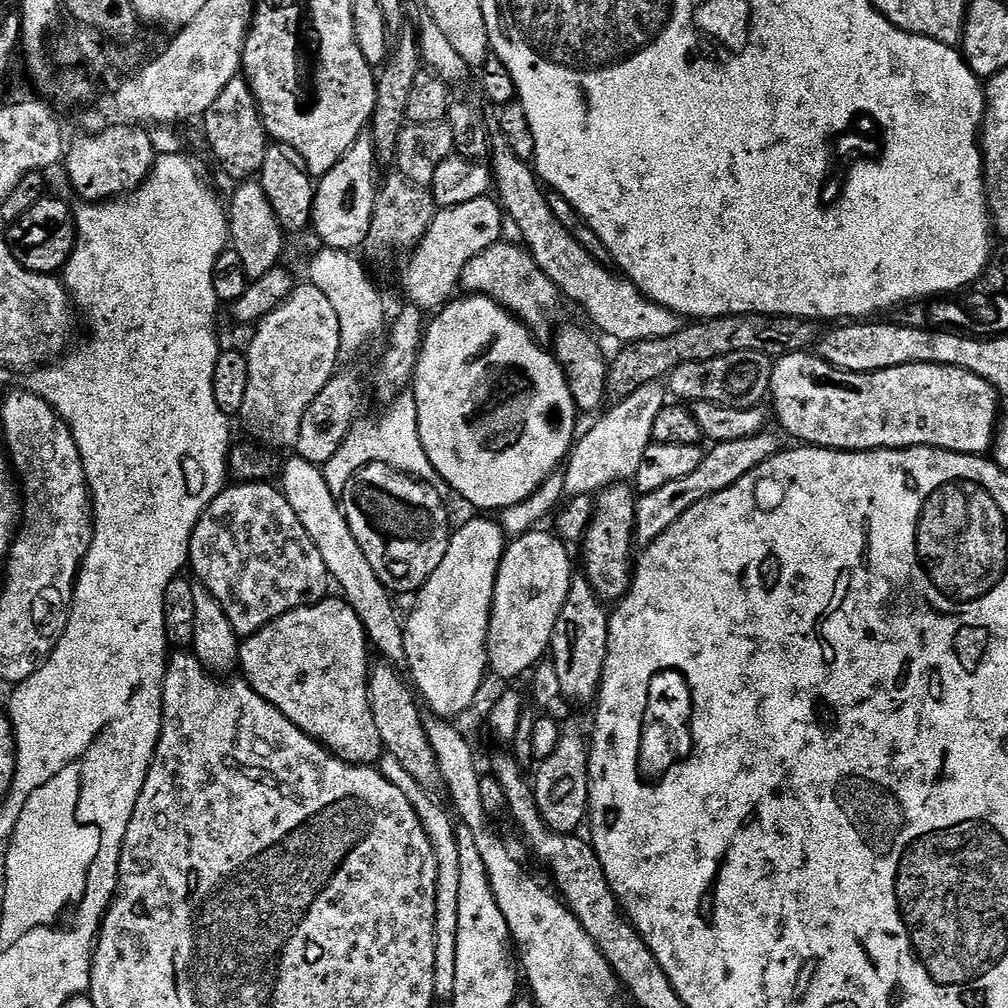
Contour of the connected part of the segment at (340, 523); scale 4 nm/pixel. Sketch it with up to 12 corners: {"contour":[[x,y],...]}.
{"contour":[[293,455],[282,495],[371,643],[405,663],[387,588],[321,469]]}

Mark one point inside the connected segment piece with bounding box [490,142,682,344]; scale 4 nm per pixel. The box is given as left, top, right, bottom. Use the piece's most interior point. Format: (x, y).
(614, 303)

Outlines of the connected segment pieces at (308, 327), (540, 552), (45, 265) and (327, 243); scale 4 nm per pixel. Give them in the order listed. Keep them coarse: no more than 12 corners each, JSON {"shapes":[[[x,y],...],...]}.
{"shapes":[[[293,287],[246,349],[238,420],[295,449],[342,359],[337,312]],[[531,530],[505,547],[487,645],[504,680],[552,647],[569,545]],[[41,198],[7,229],[26,270],[56,274],[76,245],[76,213]],[[361,138],[319,177],[310,228],[323,247],[367,241],[378,191]]]}

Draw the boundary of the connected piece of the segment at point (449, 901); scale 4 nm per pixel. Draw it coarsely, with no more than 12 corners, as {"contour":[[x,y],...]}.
{"contour":[[393,755],[383,776],[431,842],[438,1002],[453,999],[460,867],[453,821]]}

